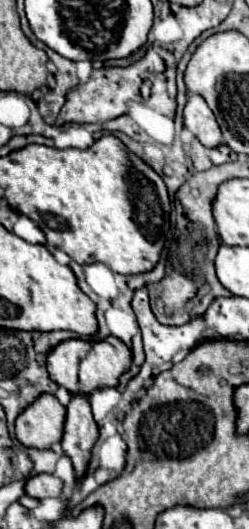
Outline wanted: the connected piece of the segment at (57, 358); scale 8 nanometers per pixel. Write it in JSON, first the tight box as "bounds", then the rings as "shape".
{"bounds":[48,336,132,396],"shape":[[[108,336],[102,342],[94,340],[66,340],[58,344],[48,356],[48,374],[50,378],[66,388],[70,394],[84,394],[90,396],[94,390],[118,386],[120,376],[130,368],[132,354],[124,342],[114,336]]]}

